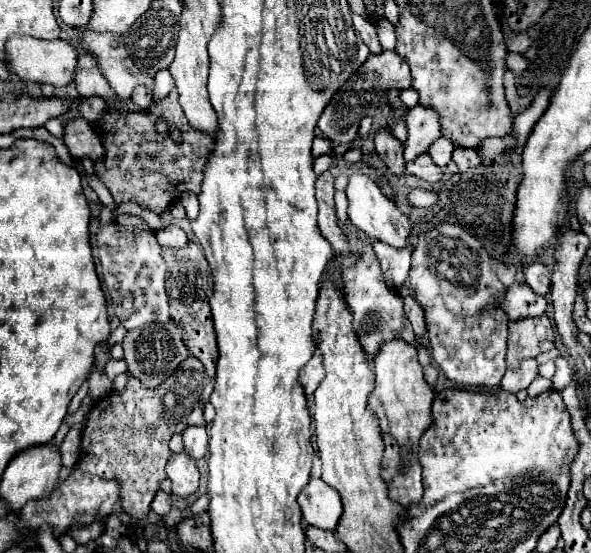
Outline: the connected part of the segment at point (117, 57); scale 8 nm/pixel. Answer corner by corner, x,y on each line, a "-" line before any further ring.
85,32
85,36
81,38
81,44
99,58
101,70
119,98
129,100
131,92
137,86
147,86
149,90
155,88
155,78
149,74
143,74
129,58
121,34

